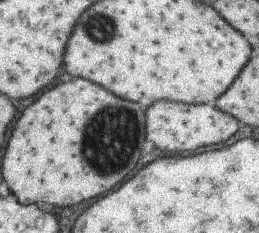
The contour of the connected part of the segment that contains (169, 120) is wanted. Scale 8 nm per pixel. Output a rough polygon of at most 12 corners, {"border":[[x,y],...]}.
{"border":[[155,102],[147,140],[163,152],[223,144],[238,120],[213,104]]}

